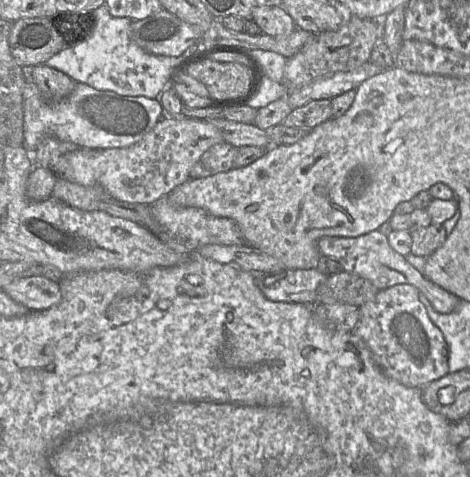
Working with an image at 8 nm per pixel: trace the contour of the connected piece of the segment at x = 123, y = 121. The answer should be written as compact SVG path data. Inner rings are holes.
M32 80L23 90L24 143L33 154L45 137L55 137L81 148L108 149L129 147L146 134L164 117L158 99L144 96L121 96L112 91L96 90L87 84L76 83L72 93L57 101L48 101Z

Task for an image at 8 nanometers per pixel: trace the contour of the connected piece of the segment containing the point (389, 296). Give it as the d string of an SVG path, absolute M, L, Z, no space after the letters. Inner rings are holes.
M398 284L379 291L359 310L360 318L353 333L364 342L386 377L406 387L422 388L449 373L444 335L431 321L415 286Z

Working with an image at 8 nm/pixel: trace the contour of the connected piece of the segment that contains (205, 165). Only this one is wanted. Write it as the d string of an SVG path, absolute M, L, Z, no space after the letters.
M221 142L213 145L204 152L198 162L192 167L189 179L204 178L233 168L236 147Z

